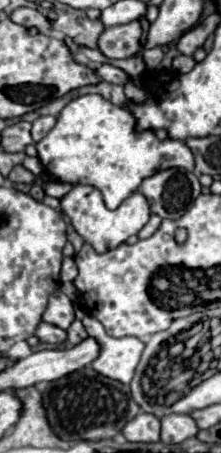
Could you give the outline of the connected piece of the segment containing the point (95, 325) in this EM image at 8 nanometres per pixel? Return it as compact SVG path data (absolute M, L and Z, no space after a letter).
M86 315L82 319L82 325L88 331L88 335L96 339L100 345L100 355L92 361L94 371L110 379L130 383L144 349L144 341L140 341L138 337L110 337L104 331L102 323L92 315Z

